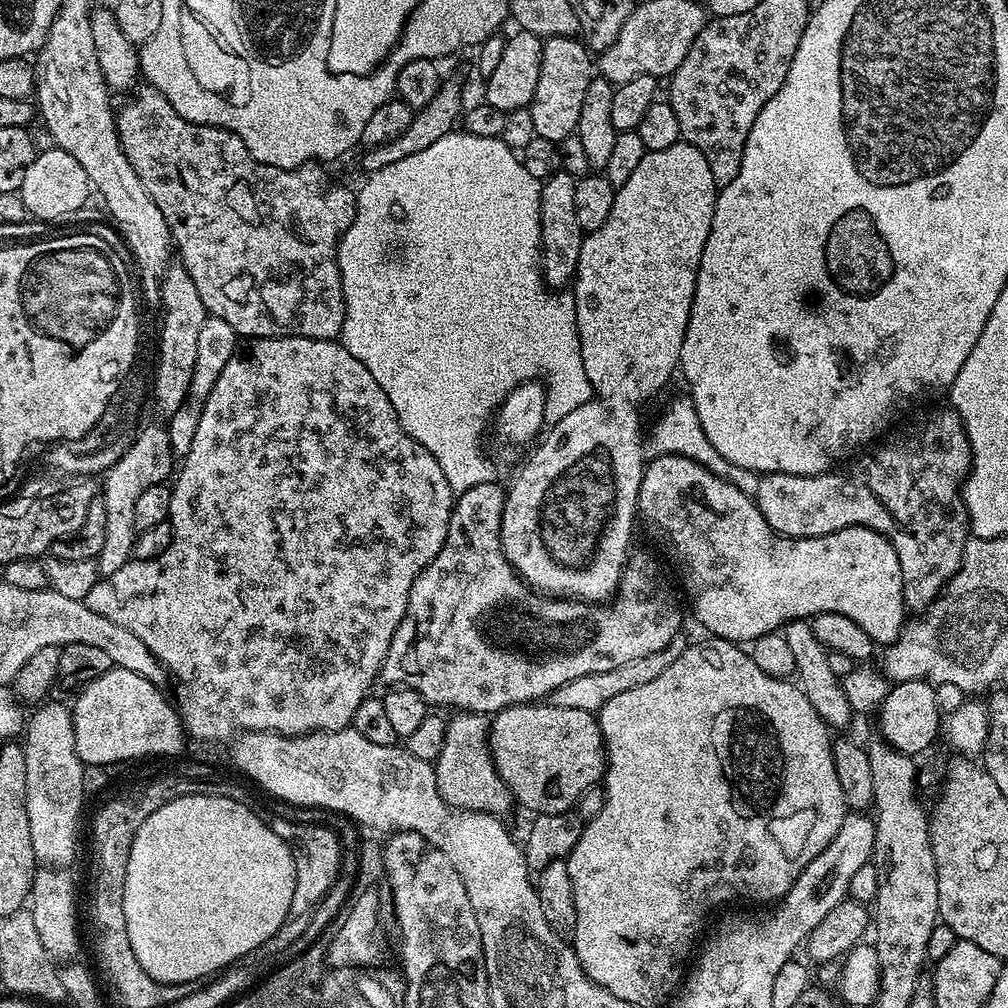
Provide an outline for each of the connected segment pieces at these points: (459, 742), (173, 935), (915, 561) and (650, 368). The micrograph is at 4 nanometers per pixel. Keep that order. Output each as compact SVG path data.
M482 712L455 713L446 726L446 742L442 754L434 762L438 794L450 807L461 812L488 812L491 816L503 817L503 812L514 808L512 791L502 782L488 751L490 720Z
M187 796L177 800L165 800L164 805L154 810L154 814L150 814L150 818L142 822L142 826L138 826L138 834L134 834L134 846L130 846L130 862L126 866L124 913L126 914L126 934L130 934L130 950L134 950L134 958L138 958L138 966L142 966L142 970L146 970L150 978L163 984L190 984L203 981L240 962L235 960L242 959L247 952L262 947L264 943L267 945L278 930L278 926L284 924L286 914L290 910L290 900L294 895L294 858L291 857L286 842L274 834L268 823L264 821L263 815L255 816L252 811L251 807L231 798Z
M945 406L945 408L938 409L937 412L930 413L925 420L920 420L917 424L910 425L905 432L895 432L893 431L887 437L888 448L880 448L880 452L876 452L876 456L872 456L872 460L864 460L864 464L860 464L860 472L852 472L852 476L837 476L834 470L819 472L817 476L765 472L760 476L758 490L754 499L758 510L762 514L762 518L766 518L766 522L776 531L777 536L801 536L802 538L825 536L826 534L837 532L849 526L854 528L869 528L885 536L890 542L890 546L894 546L894 554L898 556L898 566L902 566L905 609L912 611L913 608L916 611L913 613L920 614L938 599L940 593L943 592L944 587L948 584L950 577L960 569L962 550L970 538L968 511L964 505L964 493L962 489L964 487L964 479L968 477L968 471L972 469L972 451L970 450L968 435L964 433L964 423L960 421L960 415L951 406Z
M681 142L674 146L666 146L666 150L645 151L642 162L638 162L638 166L634 169L634 174L630 174L630 178L626 178L623 186L616 189L610 218L606 218L606 222L602 222L598 230L585 235L582 250L578 254L576 274L570 285L570 295L576 311L576 329L580 335L582 366L586 366L586 374L595 398L578 406L578 410L570 410L566 418L562 418L547 429L548 437L546 437L546 432L543 439L535 445L537 446L536 453L525 462L524 469L517 474L516 481L510 486L507 485L502 514L502 530L500 531L502 550L511 562L512 569L520 575L520 579L541 593L555 594L560 598L579 598L584 602L604 602L615 593L616 587L620 584L620 577L625 572L627 563L622 542L633 539L636 503L640 501L638 490L646 463L646 448L642 440L640 444L640 412L635 408L635 404L658 395L667 386L672 371L674 373L677 371L682 354L682 338L686 338L686 326L690 322L698 266L702 262L702 250L706 246L706 238L710 238L710 226L714 218L717 195L718 186L714 182L714 174L710 174L710 165L694 146Z

